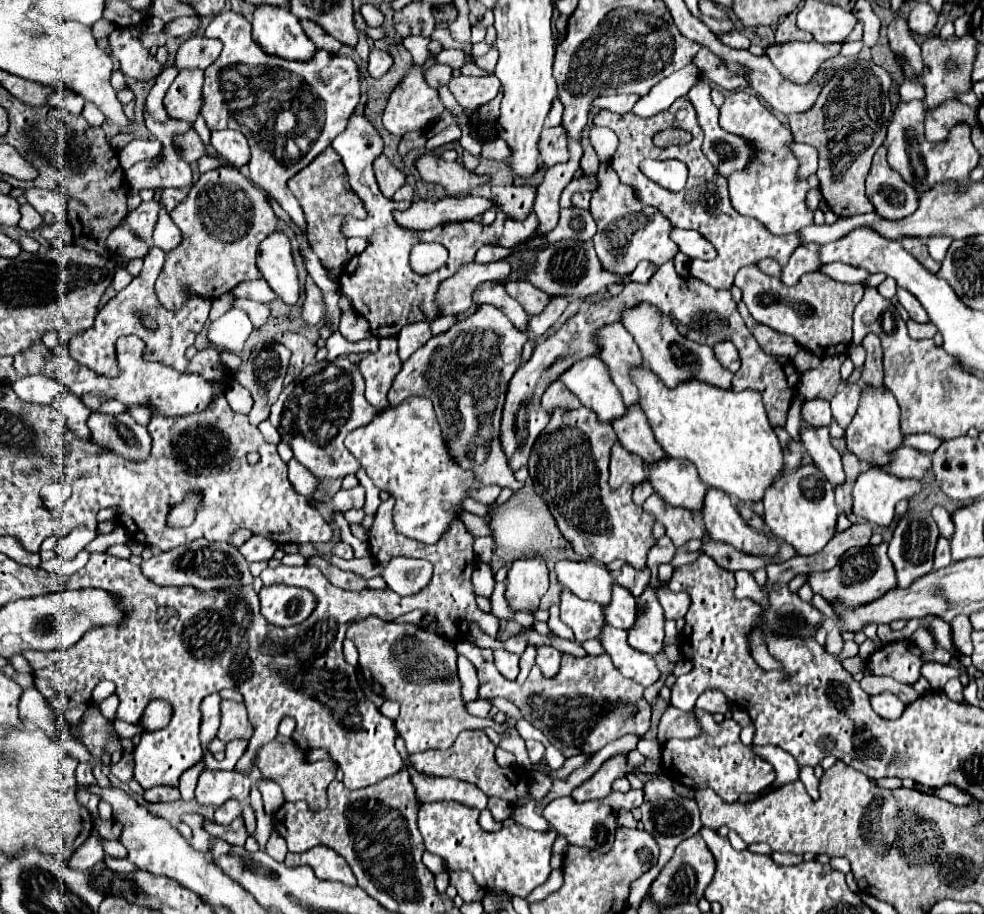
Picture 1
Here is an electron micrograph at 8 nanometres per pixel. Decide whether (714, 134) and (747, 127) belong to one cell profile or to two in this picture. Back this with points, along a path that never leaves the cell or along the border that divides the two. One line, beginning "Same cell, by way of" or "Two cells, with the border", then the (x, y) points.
Two cells, with the border (720, 109), (719, 124), (721, 128), (724, 128), (727, 132), (738, 134), (742, 139), (752, 142), (752, 145), (756, 147), (755, 159), (745, 168)

